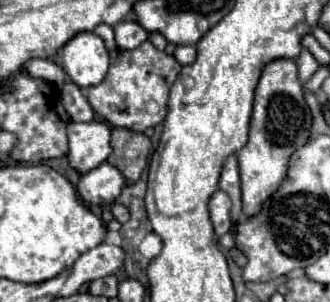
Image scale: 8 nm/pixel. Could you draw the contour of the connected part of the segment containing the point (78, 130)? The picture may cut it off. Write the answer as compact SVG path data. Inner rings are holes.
M103 121L91 123L69 123L67 137L69 137L69 165L85 175L91 169L99 167L111 155L111 125Z

